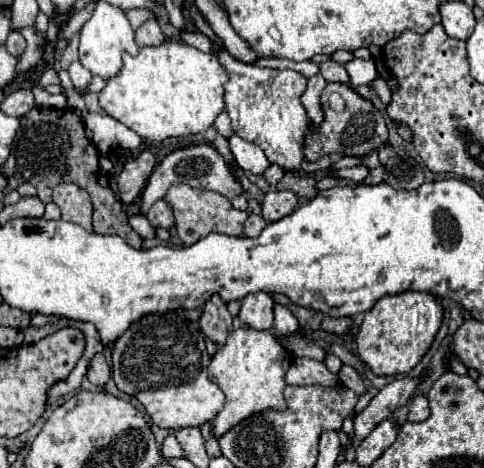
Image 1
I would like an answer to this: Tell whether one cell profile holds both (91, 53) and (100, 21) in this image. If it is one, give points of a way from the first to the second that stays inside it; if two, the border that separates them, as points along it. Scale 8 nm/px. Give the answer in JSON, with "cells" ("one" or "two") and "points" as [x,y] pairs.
{"cells":"one","points":[[98,48]]}

